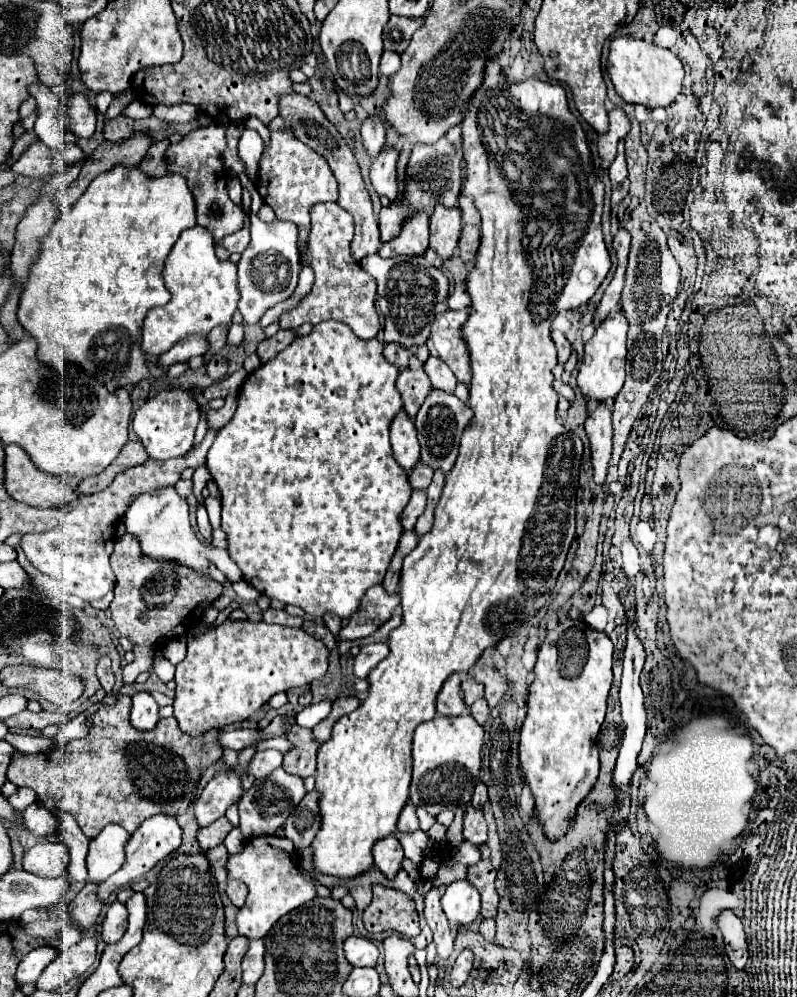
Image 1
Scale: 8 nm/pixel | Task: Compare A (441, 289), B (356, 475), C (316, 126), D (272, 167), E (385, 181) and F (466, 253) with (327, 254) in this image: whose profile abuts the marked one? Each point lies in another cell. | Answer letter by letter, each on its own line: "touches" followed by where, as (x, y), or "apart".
A: touches (376, 284)
B: touches (347, 327)
C: touches (354, 230)
D: touches (310, 220)
E: apart
F: apart

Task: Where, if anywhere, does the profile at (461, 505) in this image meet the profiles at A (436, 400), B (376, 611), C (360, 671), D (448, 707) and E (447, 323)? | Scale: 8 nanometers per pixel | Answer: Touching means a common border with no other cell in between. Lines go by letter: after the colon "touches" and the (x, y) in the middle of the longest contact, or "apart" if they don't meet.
A: touches (460, 438)
B: touches (399, 599)
C: touches (381, 660)
D: touches (441, 688)
E: touches (468, 350)

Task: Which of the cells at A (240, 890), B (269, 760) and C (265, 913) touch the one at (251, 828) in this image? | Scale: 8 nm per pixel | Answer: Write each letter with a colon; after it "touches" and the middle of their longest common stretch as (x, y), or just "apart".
A: apart
B: touches (269, 774)
C: touches (260, 836)

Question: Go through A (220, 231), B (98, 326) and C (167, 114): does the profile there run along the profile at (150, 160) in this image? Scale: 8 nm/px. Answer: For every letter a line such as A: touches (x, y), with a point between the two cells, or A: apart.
A: touches (164, 158)
B: touches (150, 176)
C: apart

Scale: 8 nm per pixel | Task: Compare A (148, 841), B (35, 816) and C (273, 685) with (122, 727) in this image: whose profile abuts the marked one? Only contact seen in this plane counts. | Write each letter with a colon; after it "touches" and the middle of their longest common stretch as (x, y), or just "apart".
A: touches (150, 817)
B: touches (42, 804)
C: touches (191, 734)

